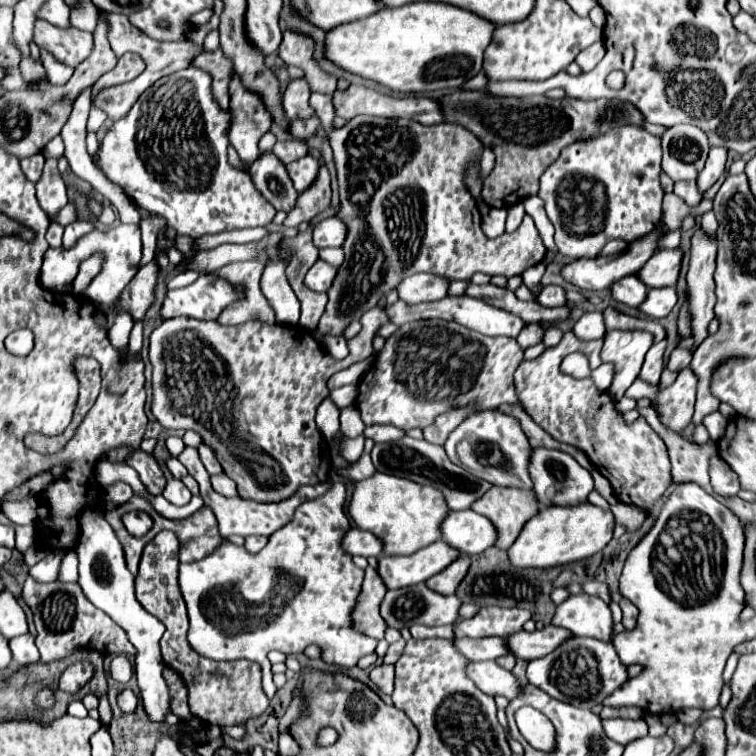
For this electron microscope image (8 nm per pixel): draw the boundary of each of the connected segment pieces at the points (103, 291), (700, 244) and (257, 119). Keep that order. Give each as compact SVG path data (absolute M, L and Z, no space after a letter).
M120 224L120 226L112 226L108 230L102 230L102 238L100 238L100 230L92 230L86 236L82 236L76 244L76 248L82 248L84 258L88 258L88 254L102 254L104 264L102 270L98 272L98 276L86 286L84 296L90 298L90 302L94 302L98 308L108 308L116 302L116 298L120 296L120 292L126 288L126 284L132 280L132 276L138 272L140 268L140 258L142 258L142 242L140 242L140 228L138 224Z
M702 228L692 236L692 258L688 280L688 310L692 320L692 340L696 346L708 338L708 324L714 318L714 266L716 266L716 240L708 238Z
M234 74L230 82L230 110L236 114L236 122L232 122L230 146L238 152L240 160L250 164L258 158L258 142L270 132L272 116L262 96L246 90L240 78Z

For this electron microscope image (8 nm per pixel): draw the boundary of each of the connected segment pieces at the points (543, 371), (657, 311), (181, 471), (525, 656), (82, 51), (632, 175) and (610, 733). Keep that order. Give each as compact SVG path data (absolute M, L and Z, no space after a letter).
M572 330L564 332L560 344L546 348L534 360L522 360L518 364L514 372L516 396L542 430L552 438L586 452L600 474L608 478L620 502L636 504L650 512L654 504L652 496L662 496L670 486L670 460L664 440L642 416L630 424L624 422L622 414L614 406L614 398L608 392L600 392L592 378L578 380L560 372L560 362L572 352L582 352L590 362L590 370L598 368L602 364L600 348L602 340L584 342L576 338Z
M652 288L652 290L648 292L646 302L640 306L640 310L642 310L646 316L658 320L658 318L668 316L676 302L678 302L676 288Z
M177 458L168 459L164 467L173 475L174 478L181 479L182 477L188 475L188 471L185 466Z
M546 626L544 630L536 630L532 634L520 630L510 636L504 636L504 640L512 656L522 660L534 660L552 652L556 644L568 640L570 636L572 634L568 634L568 630L556 630L556 626Z
M36 20L34 24L34 42L40 48L48 48L60 62L76 68L80 62L84 62L94 46L92 34L82 32L78 28L62 30L58 26L52 26L46 20Z
M624 126L622 130L564 148L560 158L542 174L538 192L556 228L560 254L590 258L614 238L632 242L658 228L664 198L660 158L660 138L638 126Z
M608 718L602 720L604 732L610 740L626 746L632 740L638 740L648 734L648 724L644 720L630 720L630 718Z

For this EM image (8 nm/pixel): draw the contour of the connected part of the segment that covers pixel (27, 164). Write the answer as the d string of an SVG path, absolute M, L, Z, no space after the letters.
M36 154L36 156L30 156L30 158L22 160L22 172L26 174L26 178L30 182L36 184L42 176L42 170L44 170L44 156L42 154Z

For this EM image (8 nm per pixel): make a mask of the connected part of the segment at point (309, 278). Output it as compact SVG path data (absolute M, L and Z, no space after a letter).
M318 260L306 274L306 280L304 280L304 286L314 290L314 292L326 292L328 286L332 286L332 278L336 276L336 270L334 266L328 266L324 264L322 260Z

